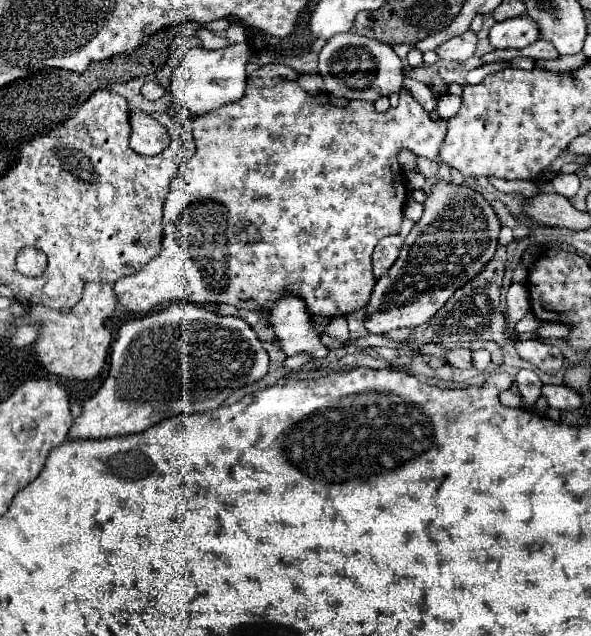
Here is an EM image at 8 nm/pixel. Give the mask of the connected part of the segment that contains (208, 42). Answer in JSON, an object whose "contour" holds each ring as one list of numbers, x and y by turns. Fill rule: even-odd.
{"contour":[[202,29,196,35,202,39,204,49,220,49,220,47,228,47,228,43,230,43,226,37,218,37,218,35,210,33,208,29]]}

